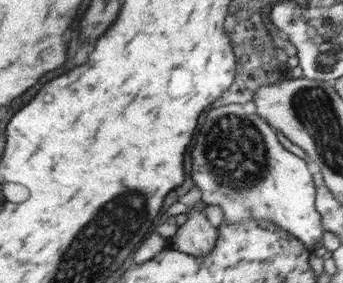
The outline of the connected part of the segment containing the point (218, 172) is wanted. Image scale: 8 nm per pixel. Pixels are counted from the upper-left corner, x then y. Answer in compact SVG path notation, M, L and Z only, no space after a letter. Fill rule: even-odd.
M238 103L212 109L190 155L192 179L202 191L201 201L218 205L226 223L263 219L286 229L307 249L314 249L322 241L322 219L314 207L316 189L306 161L284 149L274 129L258 114L246 113ZM238 125L244 127L244 133L236 133ZM234 137L242 139L234 141Z

